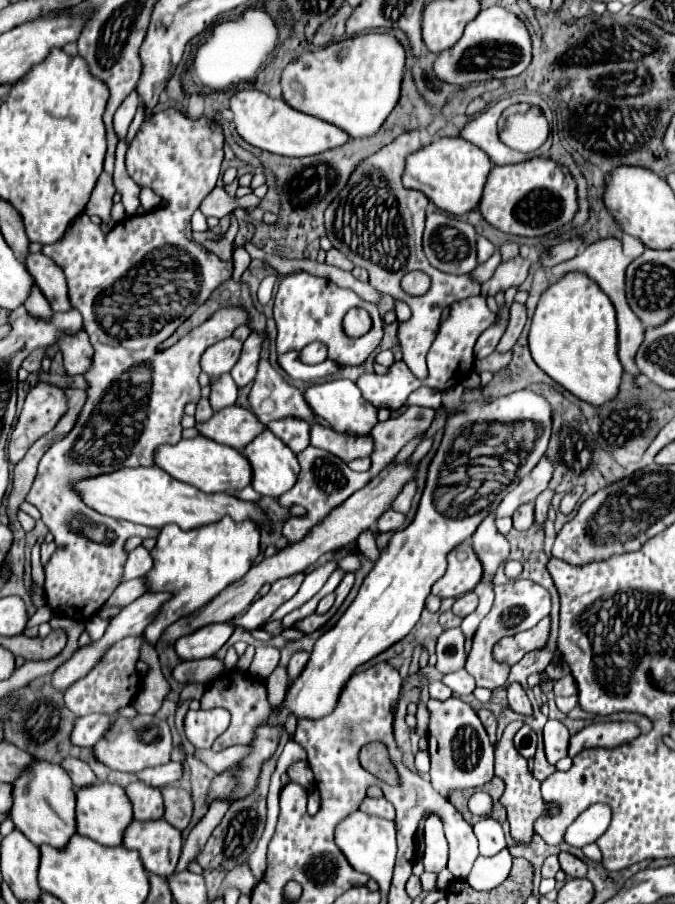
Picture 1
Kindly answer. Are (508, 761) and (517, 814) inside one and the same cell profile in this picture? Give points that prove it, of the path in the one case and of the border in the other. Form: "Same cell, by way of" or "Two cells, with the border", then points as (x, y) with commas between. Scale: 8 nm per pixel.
Same cell, by way of (517, 785)

